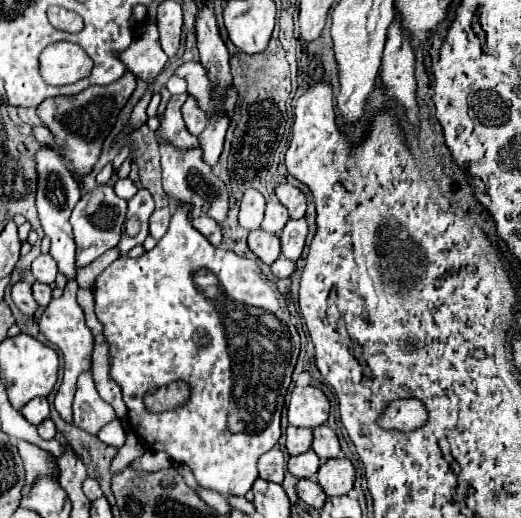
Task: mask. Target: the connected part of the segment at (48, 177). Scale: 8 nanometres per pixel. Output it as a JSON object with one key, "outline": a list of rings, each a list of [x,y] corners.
{"outline":[[[42,145],[36,155],[36,173],[38,173],[38,189],[36,189],[36,209],[40,215],[40,223],[44,233],[50,237],[52,245],[50,245],[50,255],[56,259],[58,263],[58,271],[66,275],[68,281],[72,281],[72,277],[76,277],[76,243],[72,237],[72,227],[68,223],[70,213],[74,209],[74,205],[80,199],[80,187],[74,181],[66,161],[62,159],[62,155],[48,145]]]}

